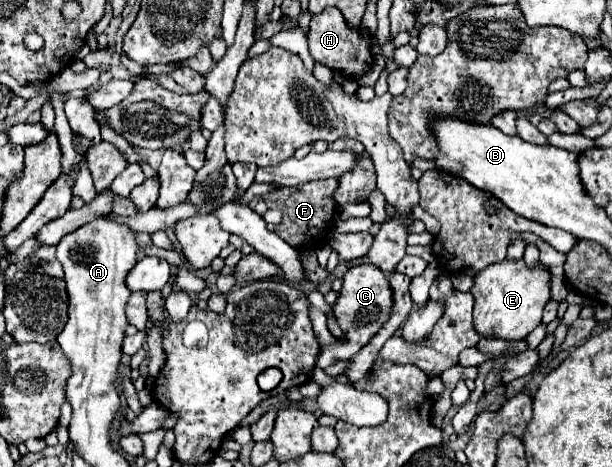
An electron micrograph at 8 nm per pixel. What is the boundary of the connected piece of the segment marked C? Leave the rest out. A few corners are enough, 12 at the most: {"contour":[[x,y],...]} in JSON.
{"contour":[[373,265],[351,267],[333,315],[343,337],[317,367],[351,359],[381,329],[391,287]]}

